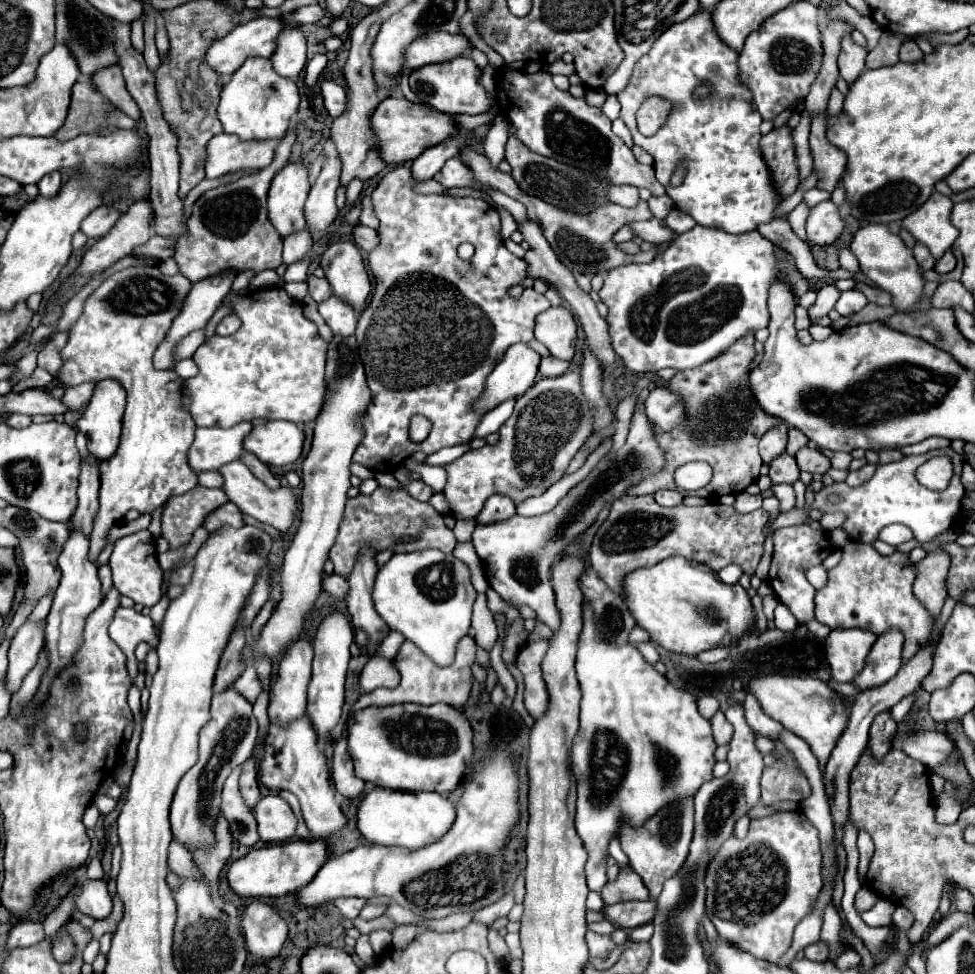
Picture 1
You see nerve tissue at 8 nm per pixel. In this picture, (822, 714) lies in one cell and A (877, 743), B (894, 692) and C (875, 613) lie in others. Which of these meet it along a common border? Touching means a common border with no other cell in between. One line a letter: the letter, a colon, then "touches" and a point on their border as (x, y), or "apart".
A: apart
B: touches (841, 734)
C: apart

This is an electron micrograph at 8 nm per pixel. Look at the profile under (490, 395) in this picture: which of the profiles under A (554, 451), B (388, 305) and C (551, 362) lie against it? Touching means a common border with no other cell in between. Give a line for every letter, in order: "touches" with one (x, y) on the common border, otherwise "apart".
A: touches (528, 388)
B: touches (487, 377)
C: touches (538, 366)

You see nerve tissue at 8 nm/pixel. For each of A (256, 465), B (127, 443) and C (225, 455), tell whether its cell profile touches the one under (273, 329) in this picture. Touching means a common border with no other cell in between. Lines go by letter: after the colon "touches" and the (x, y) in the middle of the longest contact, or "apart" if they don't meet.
A: apart
B: touches (185, 407)
C: touches (224, 427)

